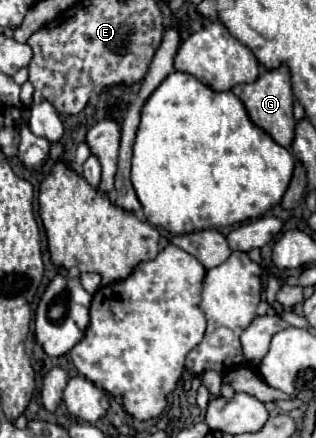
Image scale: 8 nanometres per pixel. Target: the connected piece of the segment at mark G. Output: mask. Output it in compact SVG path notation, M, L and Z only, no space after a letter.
M280 66L276 70L268 70L264 72L256 82L252 84L244 84L242 86L242 94L238 96L244 102L244 108L248 110L250 120L262 128L268 136L272 136L272 140L284 148L290 150L292 140L294 140L294 114L292 114L292 104L294 104L294 96L292 96L292 84L290 84L290 74L286 66Z

